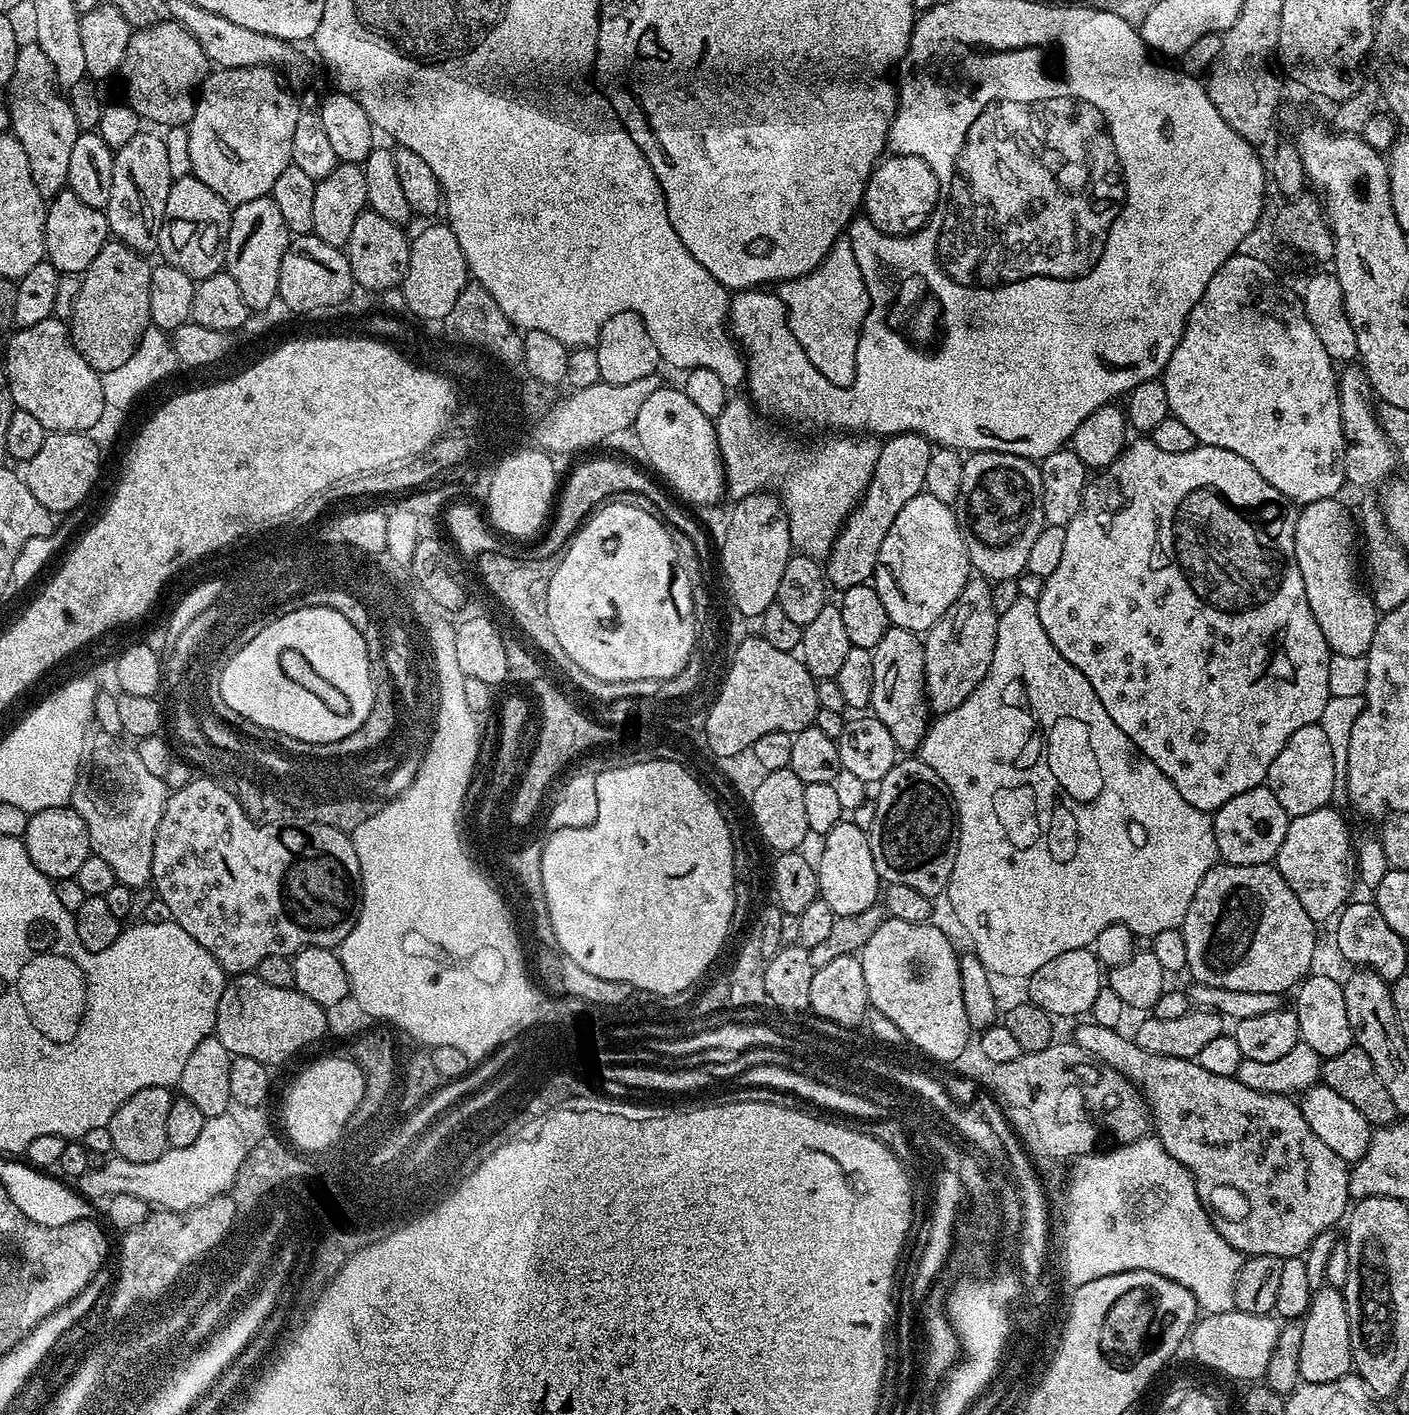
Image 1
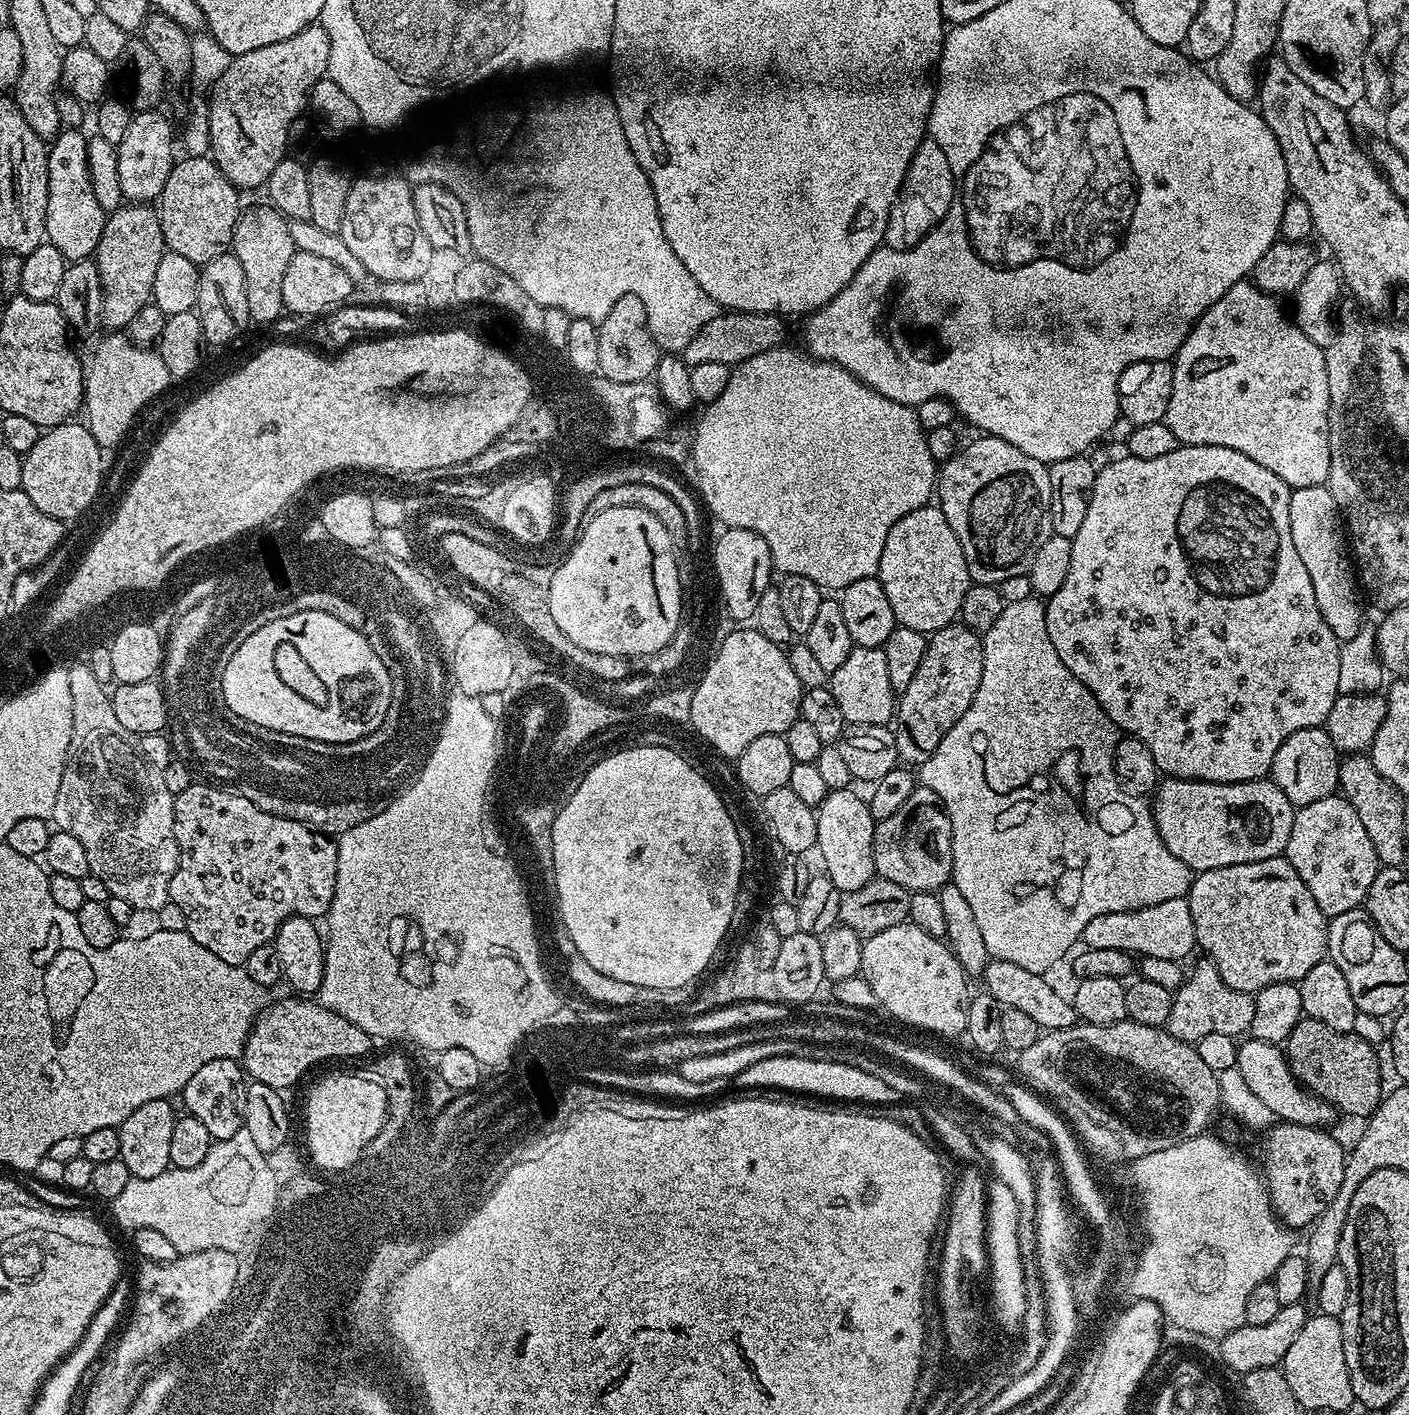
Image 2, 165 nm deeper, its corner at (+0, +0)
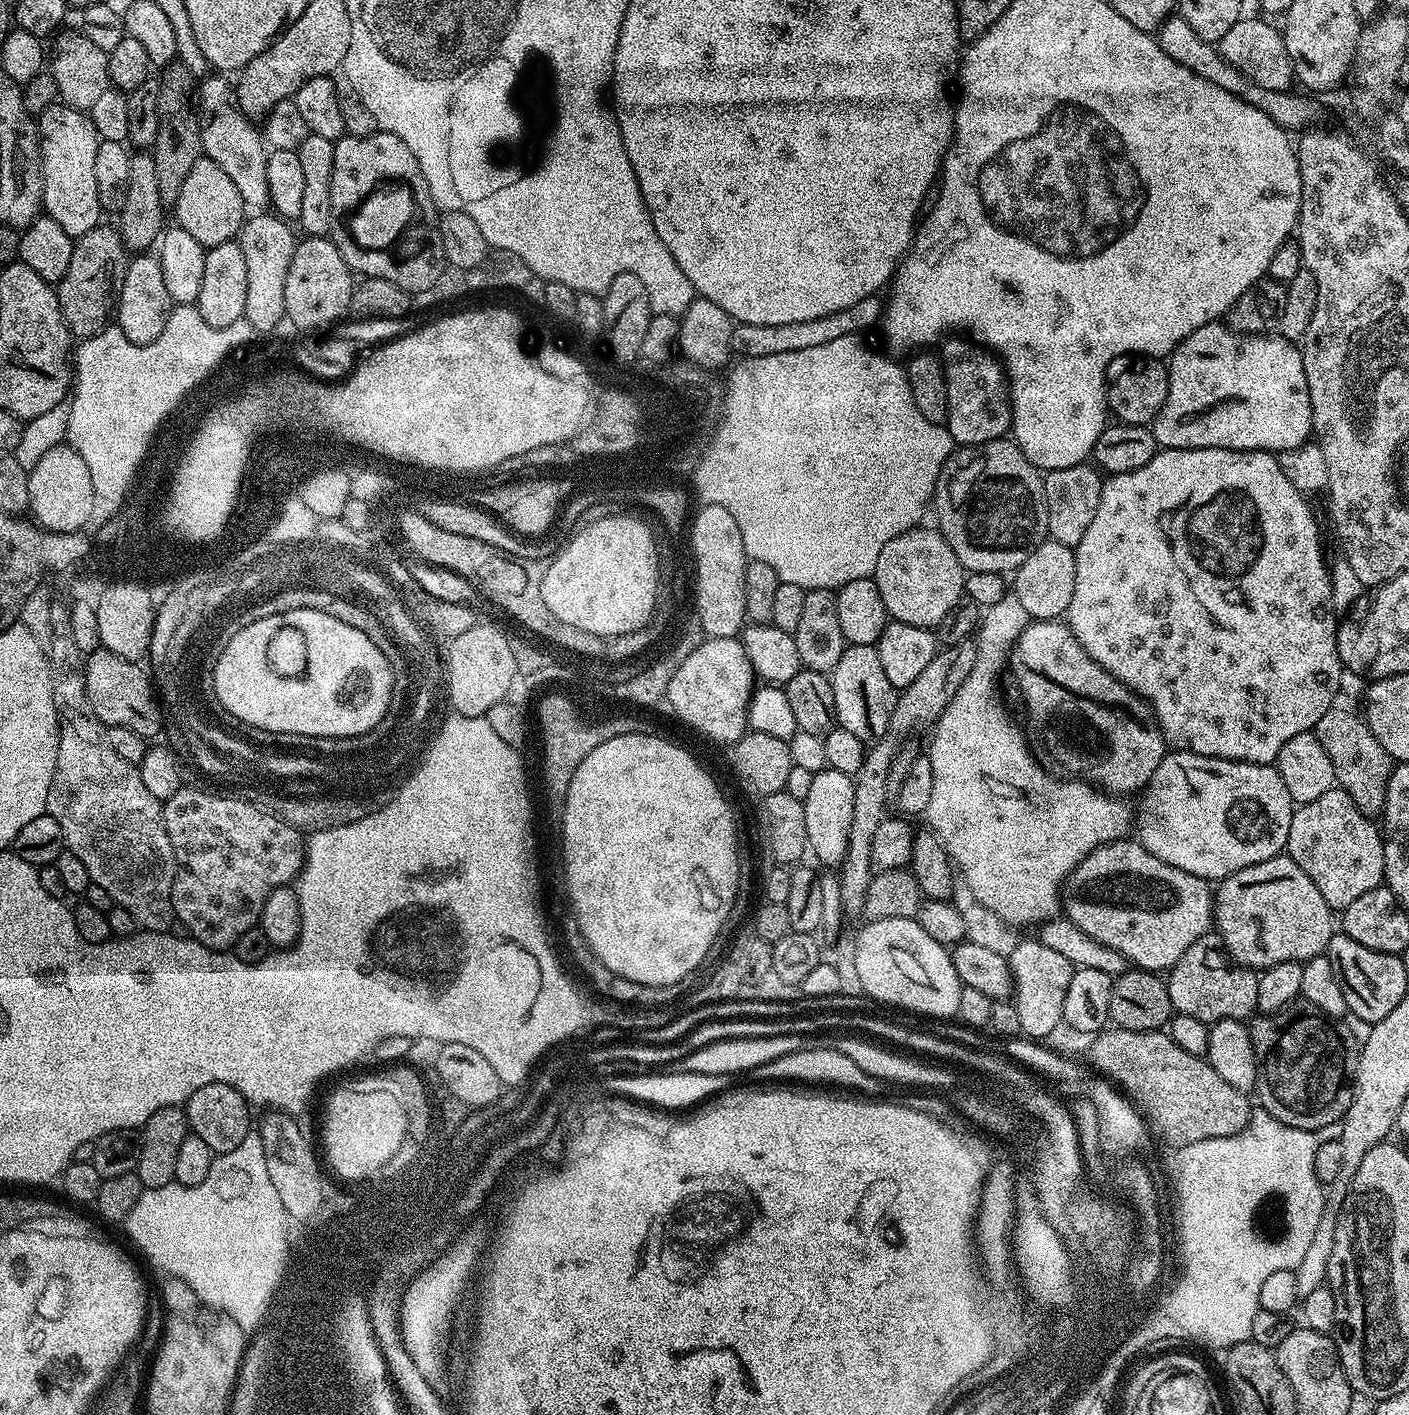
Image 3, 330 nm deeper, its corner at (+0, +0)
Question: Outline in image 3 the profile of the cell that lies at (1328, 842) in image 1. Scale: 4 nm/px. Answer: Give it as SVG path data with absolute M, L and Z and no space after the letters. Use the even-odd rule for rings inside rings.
M1333 786L1322 794L1322 798L1314 798L1314 802L1306 802L1299 805L1292 813L1290 822L1290 834L1288 835L1288 846L1286 854L1318 886L1322 898L1333 910L1343 910L1350 906L1350 902L1355 902L1366 894L1366 890L1374 890L1384 884L1384 837L1381 829L1376 828L1369 817L1363 816L1354 806L1354 798L1350 794L1343 792L1338 786Z

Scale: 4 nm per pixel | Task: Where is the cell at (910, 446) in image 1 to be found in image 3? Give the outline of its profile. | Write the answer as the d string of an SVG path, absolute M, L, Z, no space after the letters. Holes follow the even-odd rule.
M972 338L964 339L968 340L943 341L942 363L948 403L948 433L960 446L1003 440L1009 435L1012 426L1012 393L1006 369L985 345Z

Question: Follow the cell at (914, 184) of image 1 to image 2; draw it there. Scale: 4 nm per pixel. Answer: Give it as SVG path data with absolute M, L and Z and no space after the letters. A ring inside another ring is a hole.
M925 138L911 159L900 193L888 215L884 244L896 251L912 249L948 213L955 196L955 189L956 185L946 154L936 142Z

